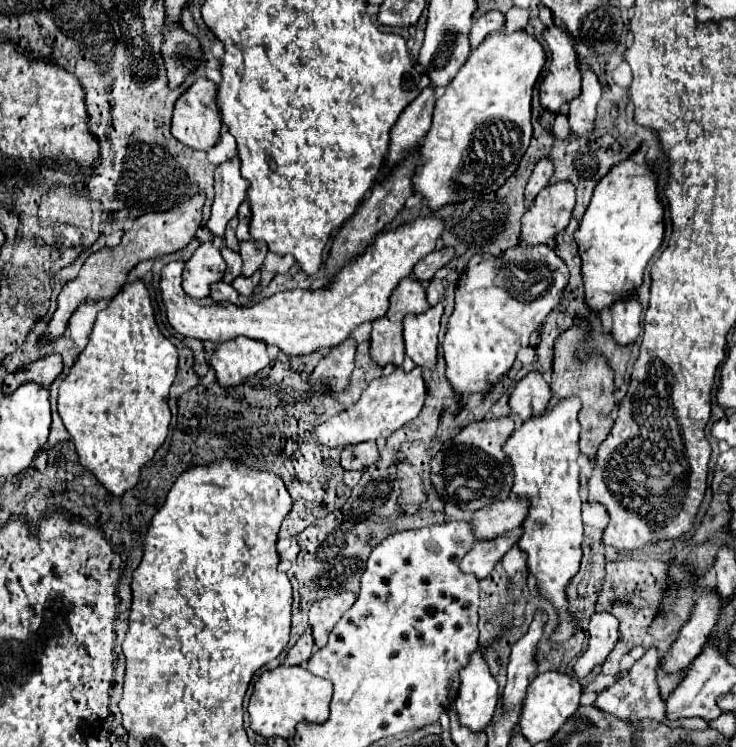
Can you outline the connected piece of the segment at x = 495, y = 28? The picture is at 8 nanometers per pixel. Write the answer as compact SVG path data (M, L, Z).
M499 10L485 12L479 20L475 20L475 24L473 24L471 32L469 32L471 48L479 46L479 44L489 36L489 34L503 30L503 26L505 26L505 14L501 14Z

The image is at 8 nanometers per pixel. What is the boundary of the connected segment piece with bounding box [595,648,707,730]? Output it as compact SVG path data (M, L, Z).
M649 648L629 670L627 674L619 676L617 682L613 682L611 686L603 688L599 694L597 694L597 700L595 700L595 706L607 714L613 714L617 716L619 720L629 720L629 722L635 722L635 720L659 720L671 728L689 728L689 730L705 730L707 728L707 722L703 722L701 718L681 718L677 722L673 720L667 720L665 718L665 700L661 696L661 690L657 686L657 680L655 680L655 672L659 668L659 654L657 654L657 648Z

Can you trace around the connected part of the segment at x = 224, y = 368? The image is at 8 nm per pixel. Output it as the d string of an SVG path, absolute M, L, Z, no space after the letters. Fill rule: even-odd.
M235 338L221 342L209 364L217 374L217 382L221 386L237 386L243 380L255 376L259 370L269 366L269 356L265 344L251 338Z

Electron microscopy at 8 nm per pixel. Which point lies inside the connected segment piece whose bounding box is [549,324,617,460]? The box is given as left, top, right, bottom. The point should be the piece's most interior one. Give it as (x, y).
(592, 382)

